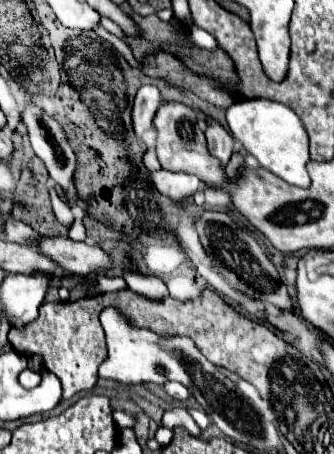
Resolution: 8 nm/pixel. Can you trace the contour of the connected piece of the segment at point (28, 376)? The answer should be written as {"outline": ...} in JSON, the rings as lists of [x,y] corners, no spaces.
{"outline":[[[25,369],[25,371],[21,371],[21,375],[19,375],[19,383],[21,383],[23,387],[27,387],[27,389],[37,387],[37,385],[41,383],[41,373],[35,373],[35,371],[31,371],[31,369]]]}

